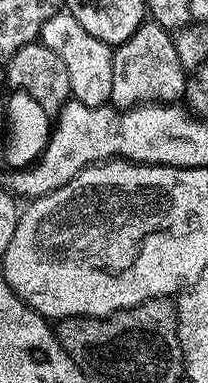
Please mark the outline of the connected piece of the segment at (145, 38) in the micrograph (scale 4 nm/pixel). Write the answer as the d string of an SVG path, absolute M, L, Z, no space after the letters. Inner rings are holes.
M147 20L143 22L142 27L128 41L120 43L114 50L110 102L120 110L131 110L133 106L141 106L147 102L174 104L186 93L187 77L187 67L183 66L180 56L176 56L174 34L162 27L160 23Z

